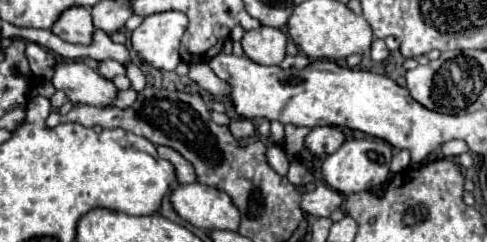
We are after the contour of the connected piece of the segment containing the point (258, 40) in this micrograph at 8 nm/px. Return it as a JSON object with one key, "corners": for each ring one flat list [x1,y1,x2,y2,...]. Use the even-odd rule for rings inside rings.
{"corners":[[262,25,246,31,240,43,244,55,260,65,278,65,286,55,286,35,274,27]]}

